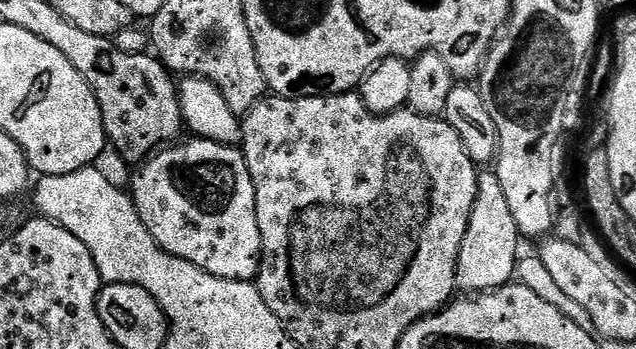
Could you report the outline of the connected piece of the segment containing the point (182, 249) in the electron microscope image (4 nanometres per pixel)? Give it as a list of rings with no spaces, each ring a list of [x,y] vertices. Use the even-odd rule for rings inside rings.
[[[190,138],[186,145],[178,142],[155,151],[139,168],[142,169],[135,174],[128,195],[134,202],[140,222],[144,222],[148,234],[162,251],[184,262],[192,262],[192,266],[216,278],[253,281],[257,277],[262,243],[256,222],[254,187],[248,166],[237,147]]]

